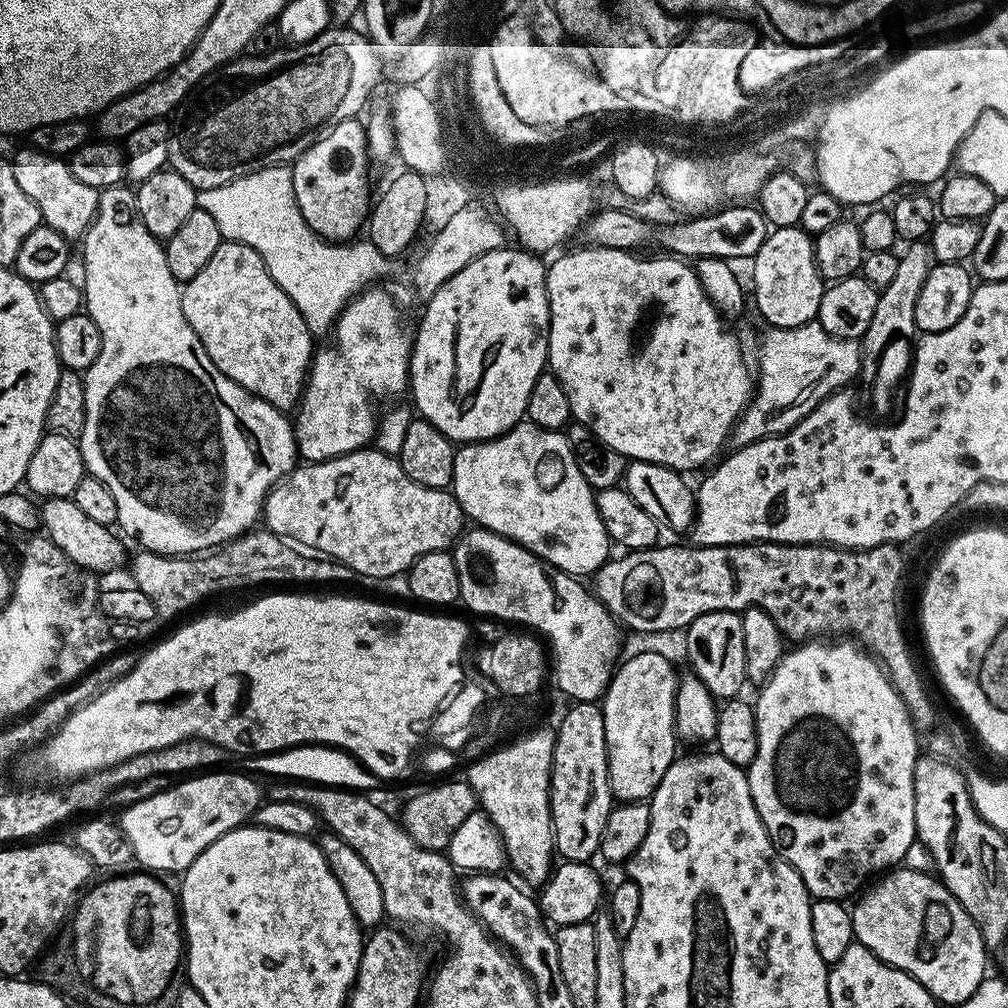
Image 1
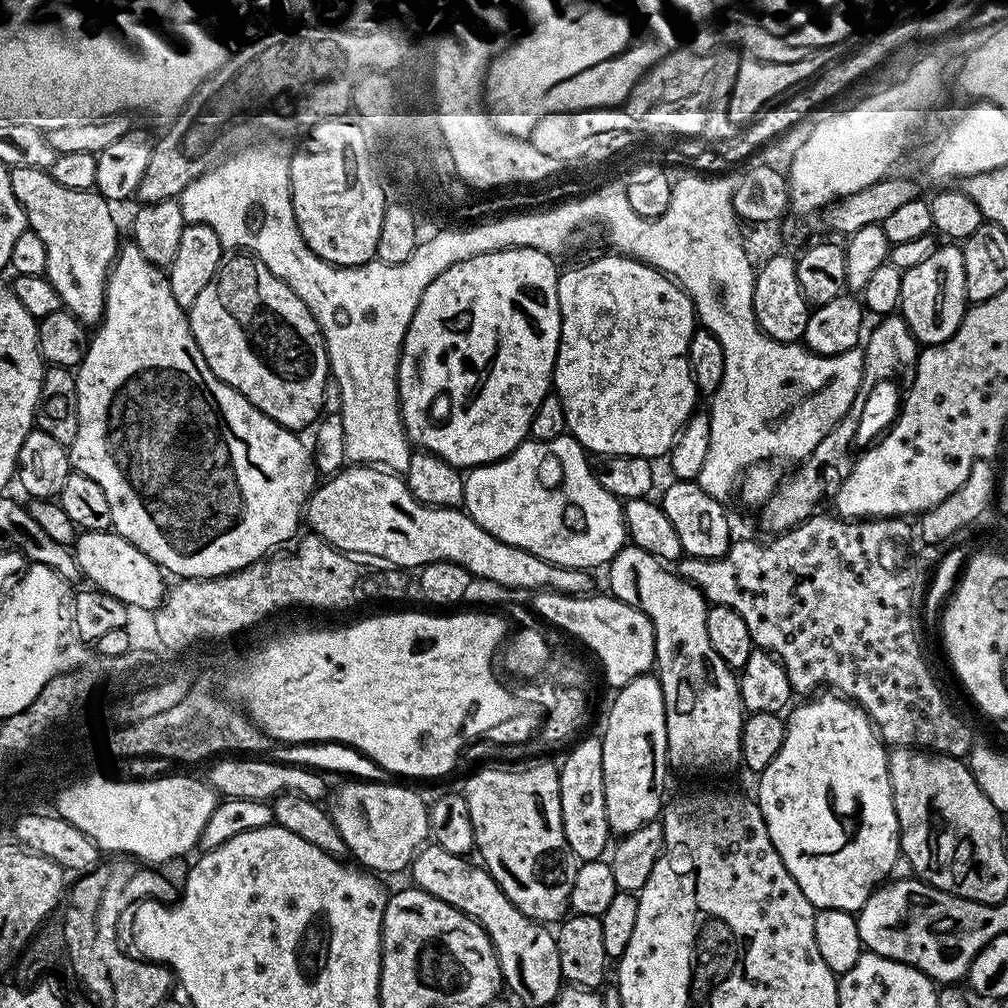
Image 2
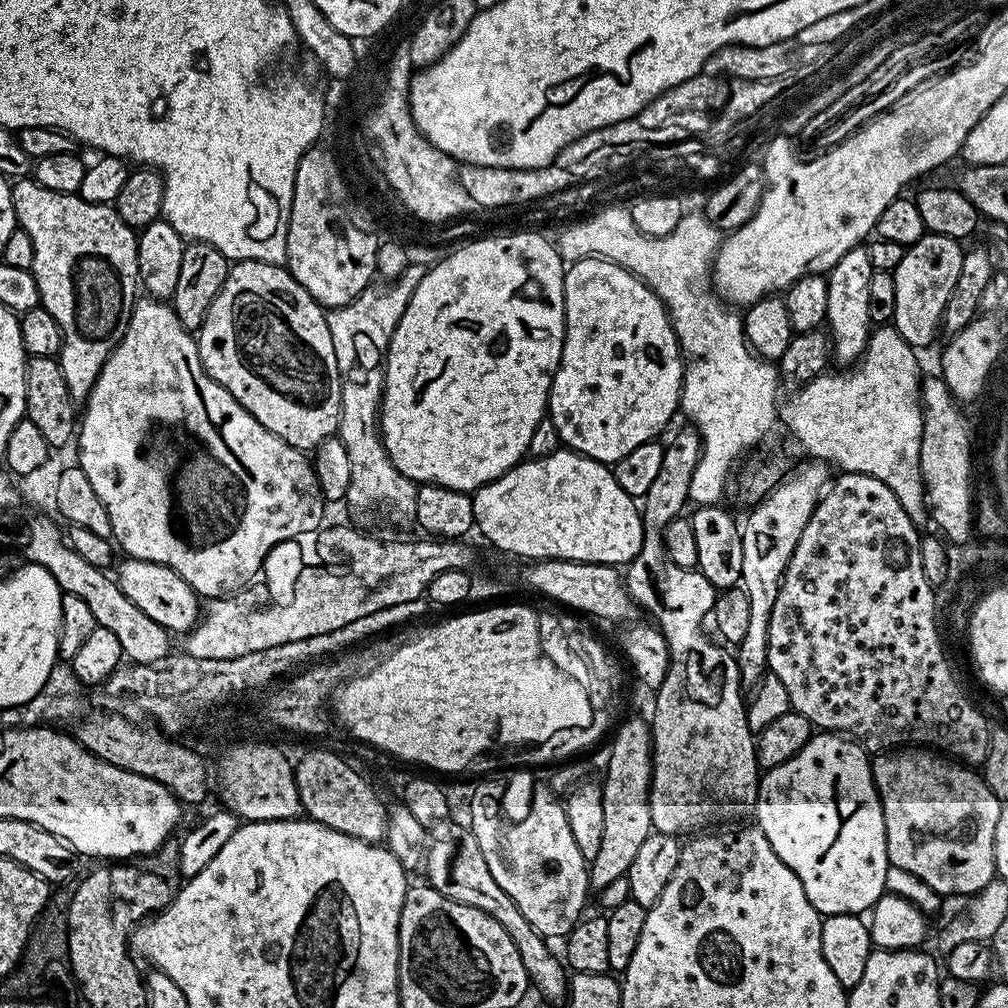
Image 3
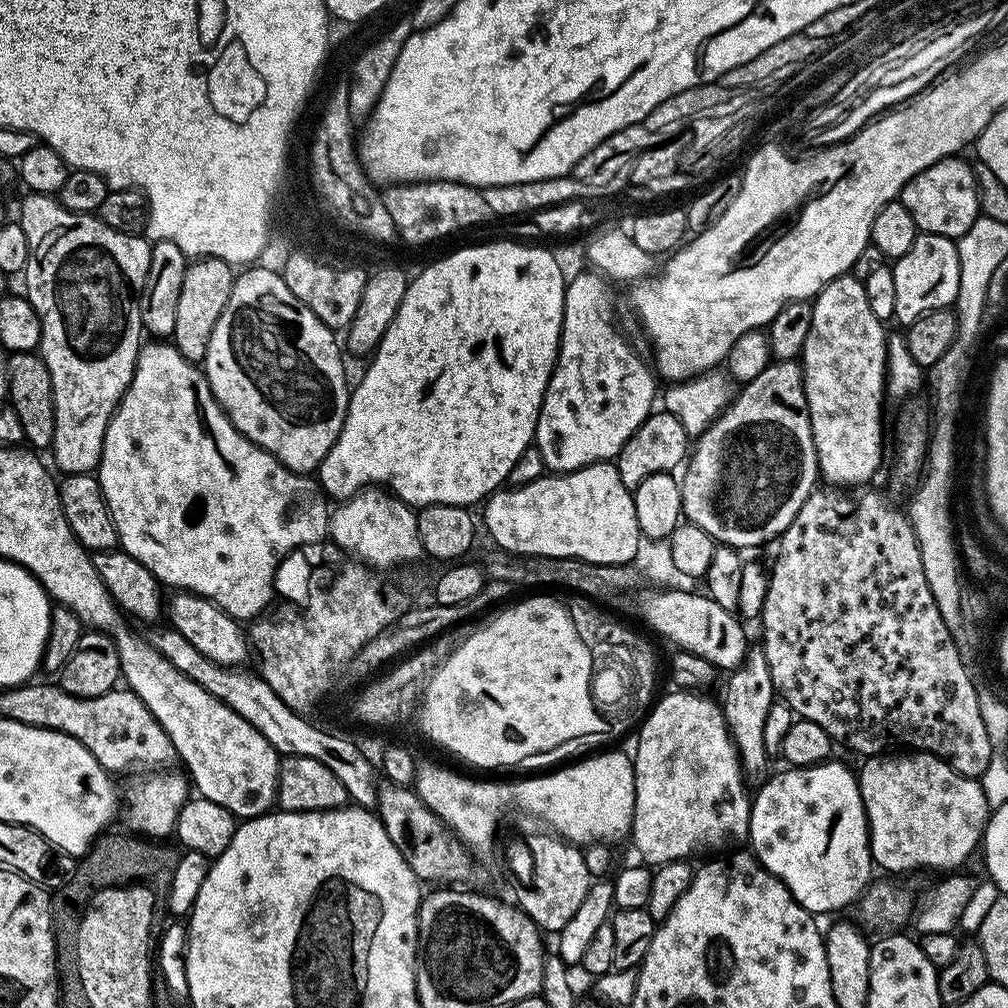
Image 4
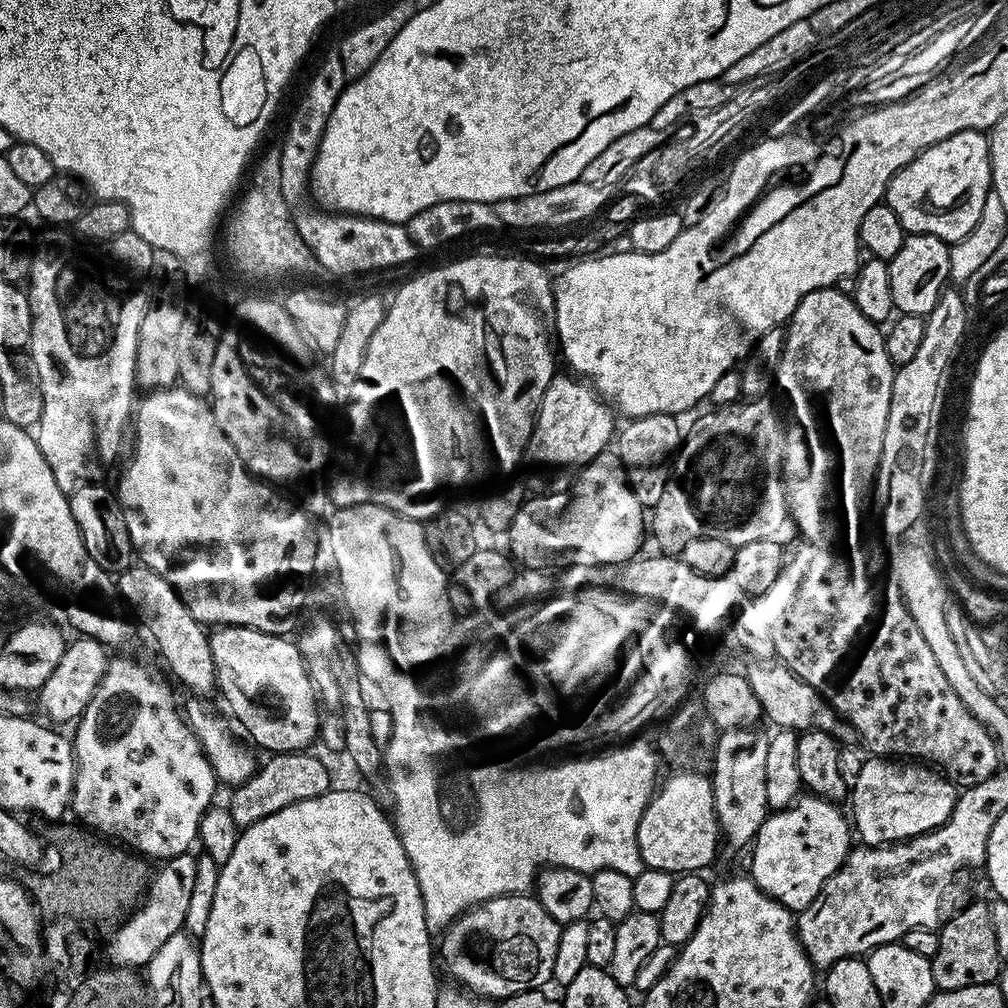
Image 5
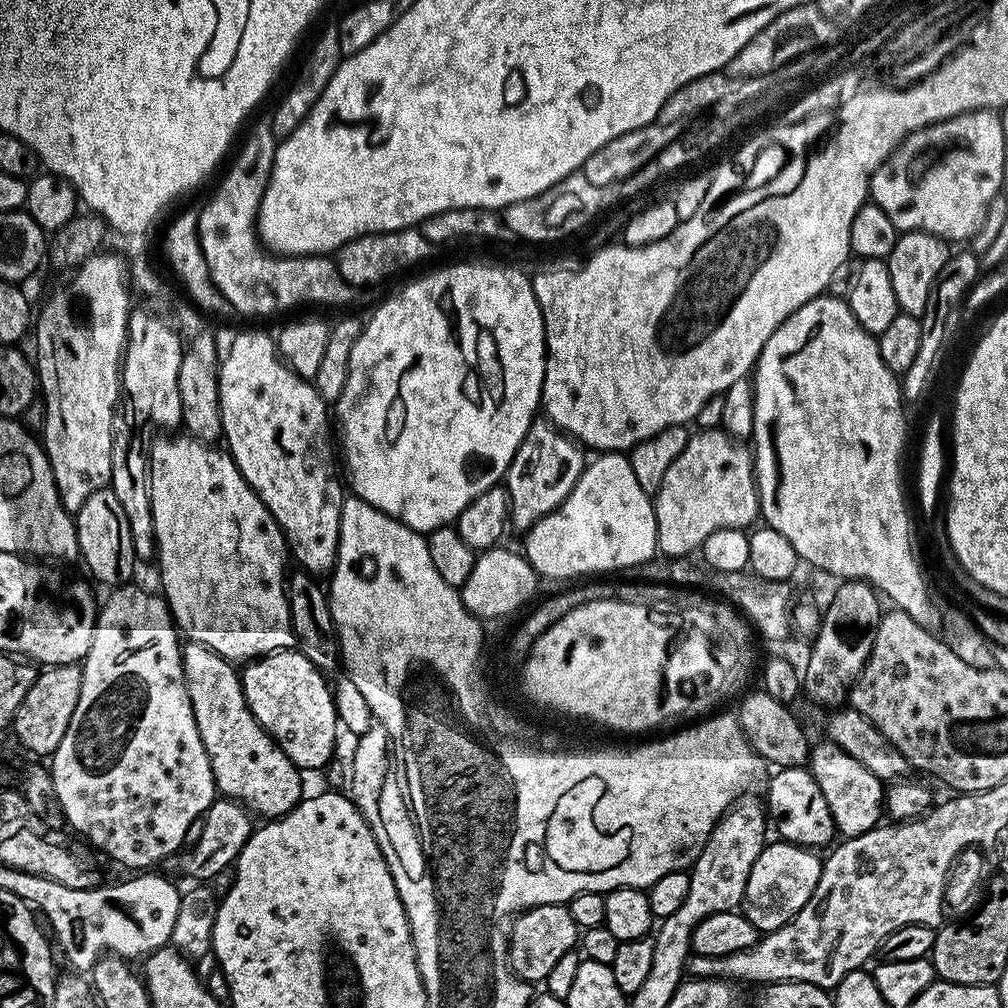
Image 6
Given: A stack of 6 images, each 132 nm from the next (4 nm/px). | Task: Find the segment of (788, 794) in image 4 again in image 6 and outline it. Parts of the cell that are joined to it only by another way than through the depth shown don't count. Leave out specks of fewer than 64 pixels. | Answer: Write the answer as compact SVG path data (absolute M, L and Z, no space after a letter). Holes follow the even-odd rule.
M787 842L765 843L754 870L750 870L750 882L746 882L746 894L742 905L742 915L756 927L757 933L773 932L806 906L814 886L818 886L821 857L813 849L801 848Z

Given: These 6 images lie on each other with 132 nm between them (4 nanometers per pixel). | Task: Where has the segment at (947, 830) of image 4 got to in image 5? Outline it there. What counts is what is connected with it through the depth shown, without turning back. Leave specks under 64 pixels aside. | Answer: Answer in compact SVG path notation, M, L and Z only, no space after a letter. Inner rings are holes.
M872 756L861 766L860 773L856 776L856 785L853 788L851 785L852 812L850 808L850 820L854 825L855 835L859 839L861 836L864 839L861 841L865 845L895 844L901 840L921 836L945 824L954 810L957 795L957 785L953 784L947 776L937 771L935 767L923 762L905 762L900 758Z

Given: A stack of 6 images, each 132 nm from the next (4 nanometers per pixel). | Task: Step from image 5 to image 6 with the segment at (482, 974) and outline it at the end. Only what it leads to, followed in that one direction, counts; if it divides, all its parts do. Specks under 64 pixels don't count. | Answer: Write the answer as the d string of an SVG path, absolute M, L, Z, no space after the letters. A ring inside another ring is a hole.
M543 904L537 908L527 908L525 912L519 913L511 924L507 933L508 965L520 979L529 982L547 981L550 970L554 970L562 954L573 951L582 935L574 918L570 918L568 908L562 904Z

